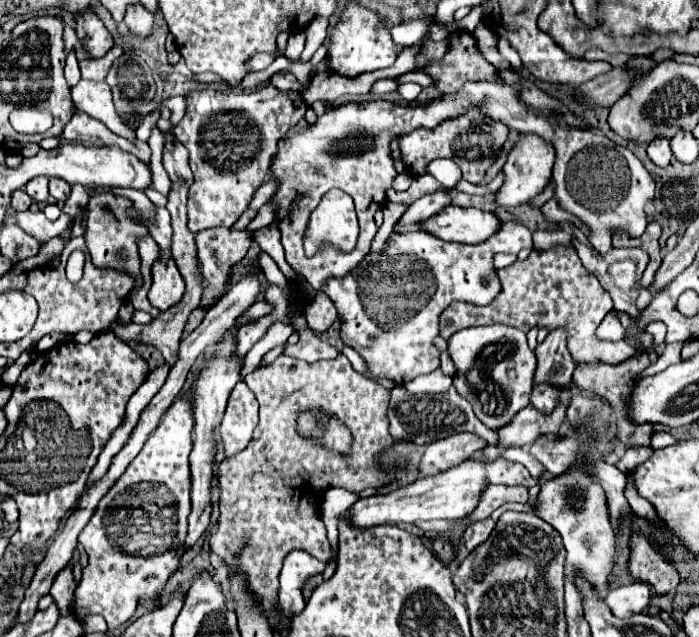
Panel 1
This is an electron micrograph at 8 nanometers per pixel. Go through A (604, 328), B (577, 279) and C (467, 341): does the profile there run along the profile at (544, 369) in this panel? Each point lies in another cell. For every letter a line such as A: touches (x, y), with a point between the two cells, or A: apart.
A: apart
B: touches (566, 343)
C: touches (535, 368)

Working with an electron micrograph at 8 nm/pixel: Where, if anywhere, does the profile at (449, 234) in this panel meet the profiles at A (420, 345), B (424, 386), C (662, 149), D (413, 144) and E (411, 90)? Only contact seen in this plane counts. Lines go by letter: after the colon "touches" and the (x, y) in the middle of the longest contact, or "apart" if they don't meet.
A: touches (462, 242)
B: apart
C: apart
D: apart
E: apart

